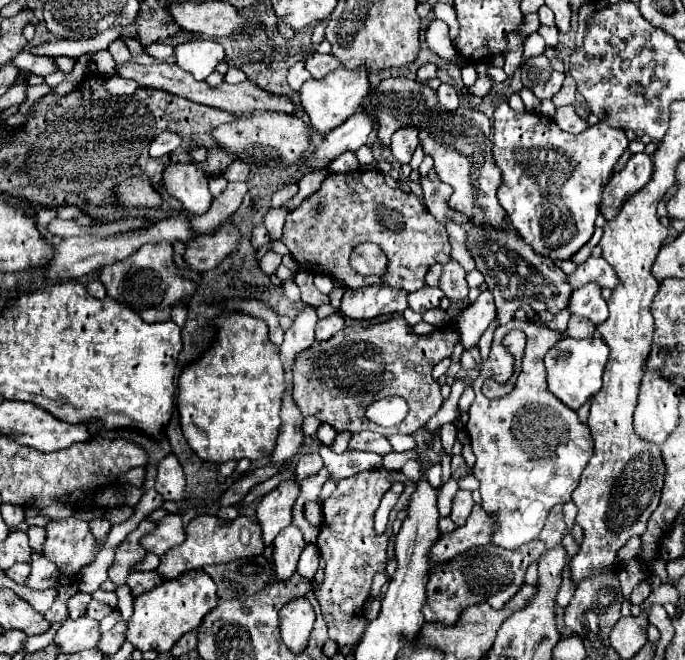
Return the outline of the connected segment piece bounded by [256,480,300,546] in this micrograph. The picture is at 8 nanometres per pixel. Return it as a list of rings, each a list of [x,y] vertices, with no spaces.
[[[288,480],[260,500],[256,508],[256,520],[262,528],[264,546],[270,546],[278,532],[292,524],[292,504],[298,498],[298,492],[300,492],[298,482]]]

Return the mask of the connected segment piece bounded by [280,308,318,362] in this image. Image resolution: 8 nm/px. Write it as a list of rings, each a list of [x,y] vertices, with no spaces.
[[[304,308],[300,314],[294,318],[294,324],[290,330],[284,334],[284,342],[280,346],[280,354],[288,360],[294,362],[300,352],[310,348],[314,344],[314,326],[318,322],[316,310],[314,308]]]

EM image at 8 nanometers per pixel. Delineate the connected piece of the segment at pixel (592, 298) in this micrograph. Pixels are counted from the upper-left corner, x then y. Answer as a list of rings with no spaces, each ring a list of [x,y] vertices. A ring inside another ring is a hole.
[[[586,284],[584,288],[572,292],[568,310],[570,314],[584,316],[594,324],[602,324],[608,316],[608,306],[606,300],[602,298],[602,288],[596,284]]]

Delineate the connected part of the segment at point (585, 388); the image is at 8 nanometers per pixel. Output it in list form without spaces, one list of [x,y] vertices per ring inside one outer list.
[[[600,336],[584,338],[584,340],[574,340],[574,338],[560,340],[548,350],[544,358],[546,372],[548,372],[548,390],[562,404],[566,404],[572,410],[578,410],[602,388],[602,372],[604,372],[606,360],[608,360],[608,348]]]

